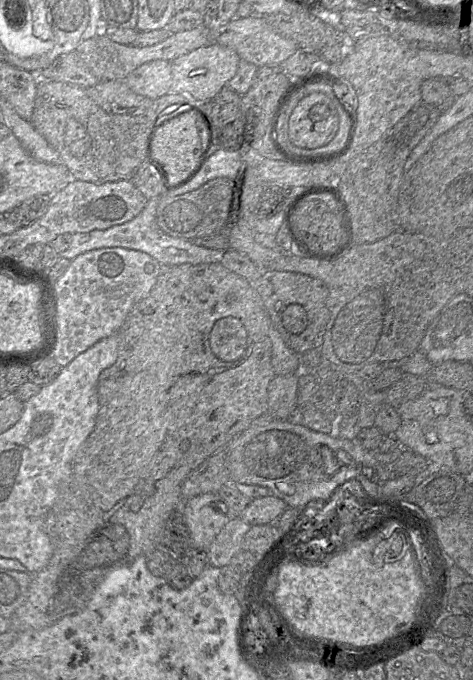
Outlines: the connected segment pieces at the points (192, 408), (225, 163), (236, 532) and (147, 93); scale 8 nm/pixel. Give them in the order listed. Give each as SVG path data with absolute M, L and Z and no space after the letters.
M200 264L200 265L180 265L180 266L173 266L170 268L164 268L161 274L159 275L154 287L150 291L150 293L140 300L134 307L131 309L129 314L127 315L126 319L124 320L121 327L115 333L118 338L118 356L115 363L110 366L109 368L103 370L98 379L97 383L97 395L98 395L98 411L95 418L95 424L93 430L80 446L79 450L77 451L74 459L71 462L70 468L70 476L67 480L61 483L61 492L59 493L54 506L54 526L53 526L53 539L55 542L54 551L52 557L50 558L47 565L37 573L31 573L31 580L29 585L29 593L25 603L19 607L16 612L9 618L11 623L11 629L18 634L21 634L28 630L41 630L47 628L54 623L56 623L61 618L78 613L82 611L88 602L90 601L95 588L97 585L102 581L102 579L111 571L114 571L119 568L126 568L129 565L133 564L137 558L139 557L146 557L147 563L147 555L150 554L152 551L158 550L162 552L168 552L168 548L164 545L160 545L162 541L162 530L164 528L166 519L169 513L179 506L179 497L180 497L180 489L185 481L185 479L189 476L189 474L194 471L200 464L202 464L208 457L212 456L216 452L220 450L224 450L227 445L241 432L248 429L250 426L255 424L259 421L262 417L268 414L268 395L267 395L267 388L269 382L275 375L274 370L271 365L271 355L272 355L272 343L268 335L268 330L271 326L271 321L267 310L263 304L263 301L258 294L257 290L254 287L254 284L248 282L247 280L243 279L242 277L235 275L225 268L223 268L220 264Z
M242 141L237 149L215 151L199 167L192 179L182 187L170 192L169 196L178 196L198 189L206 182L223 178L234 181L236 177L244 172L247 166L256 166L257 163L265 158L260 158L255 148Z
M241 518L228 521L206 550L207 566L223 568L240 550L244 535L251 526Z
M153 60L144 63L128 74L124 82L135 93L155 100L171 91L171 61Z

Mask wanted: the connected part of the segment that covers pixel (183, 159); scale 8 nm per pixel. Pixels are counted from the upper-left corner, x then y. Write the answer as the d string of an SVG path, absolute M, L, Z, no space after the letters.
M188 111L164 122L155 133L152 157L162 163L171 184L183 179L197 161L200 122L196 112Z

